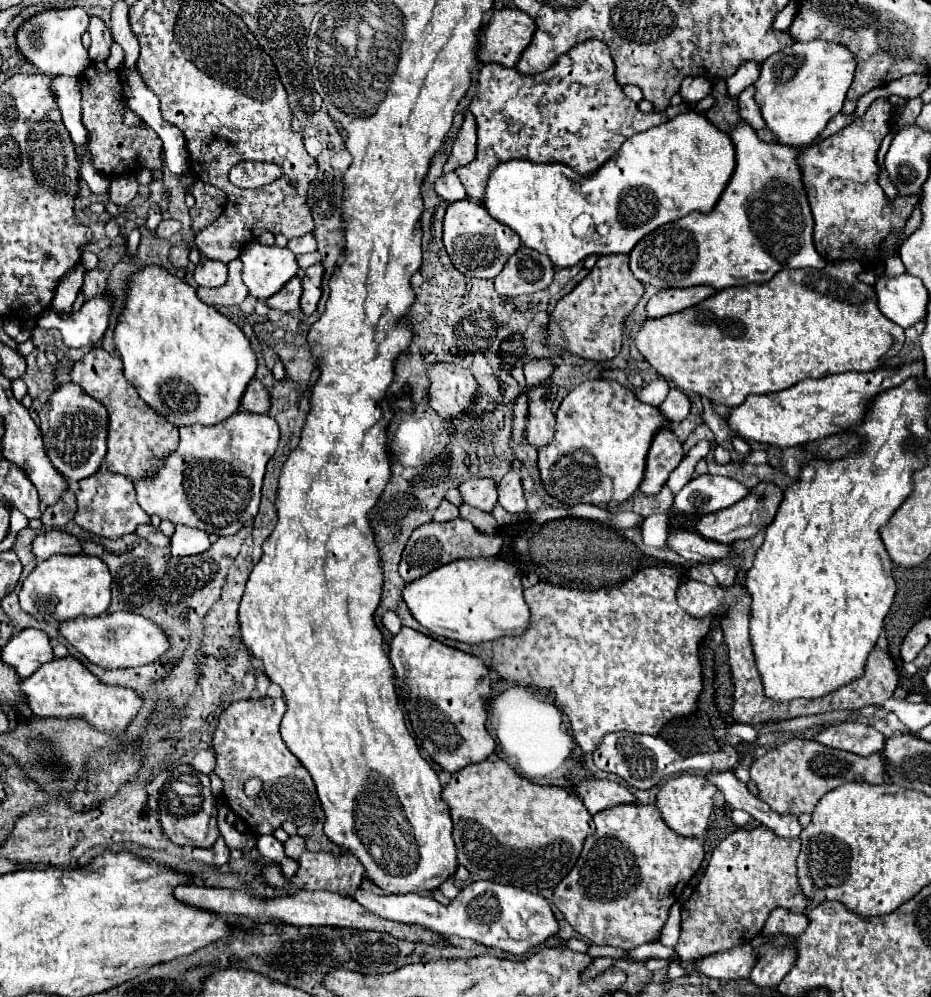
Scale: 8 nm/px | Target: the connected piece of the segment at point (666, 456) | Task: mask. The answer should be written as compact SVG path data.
M663 429L661 433L657 433L649 449L645 477L639 489L645 495L657 495L661 487L667 483L671 471L681 463L681 459L683 459L683 449L675 433L671 429Z

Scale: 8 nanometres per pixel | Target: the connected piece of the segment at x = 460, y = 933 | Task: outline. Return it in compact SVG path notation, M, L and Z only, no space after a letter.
M475 881L467 885L447 907L437 903L433 897L417 893L379 895L373 891L357 889L353 899L379 917L403 923L419 923L437 933L473 939L481 945L501 949L511 955L525 955L531 947L545 943L559 931L557 919L553 919L553 911L541 895L491 881Z

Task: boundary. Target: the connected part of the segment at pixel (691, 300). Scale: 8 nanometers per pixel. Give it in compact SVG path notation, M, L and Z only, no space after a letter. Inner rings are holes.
M697 285L691 289L667 289L653 295L647 303L647 317L663 317L671 313L679 313L687 307L693 307L701 303L703 299L717 293L715 289L709 289L709 285Z

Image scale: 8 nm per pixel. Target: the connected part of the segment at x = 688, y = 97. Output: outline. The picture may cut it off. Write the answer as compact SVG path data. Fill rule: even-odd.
M685 77L679 93L687 103L695 105L711 93L711 83L705 77Z

